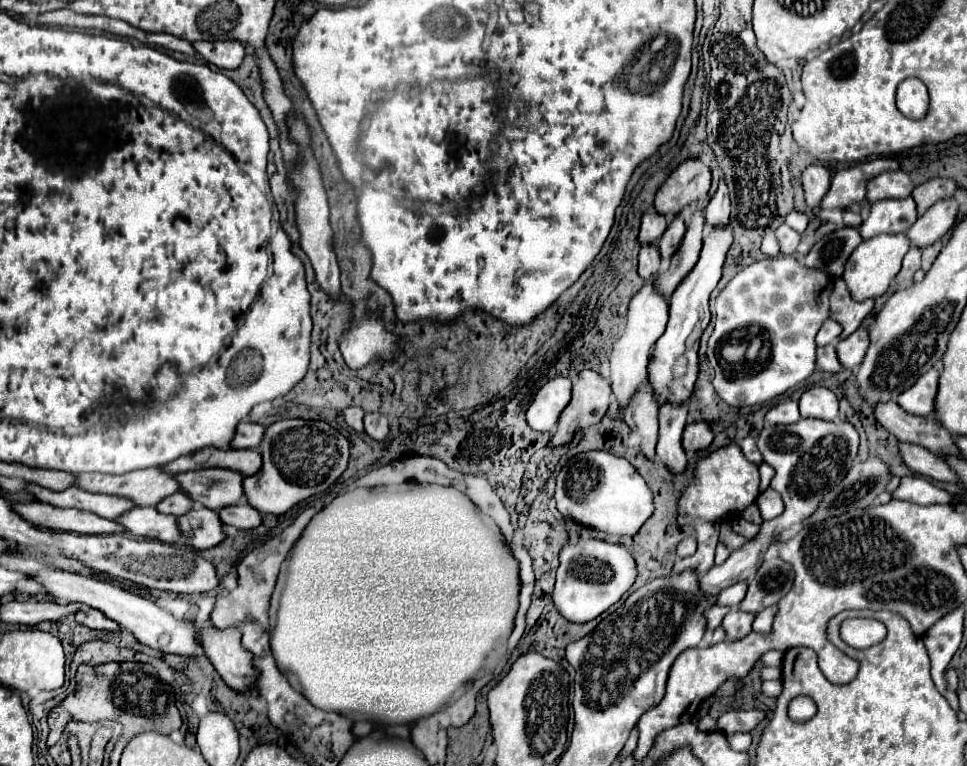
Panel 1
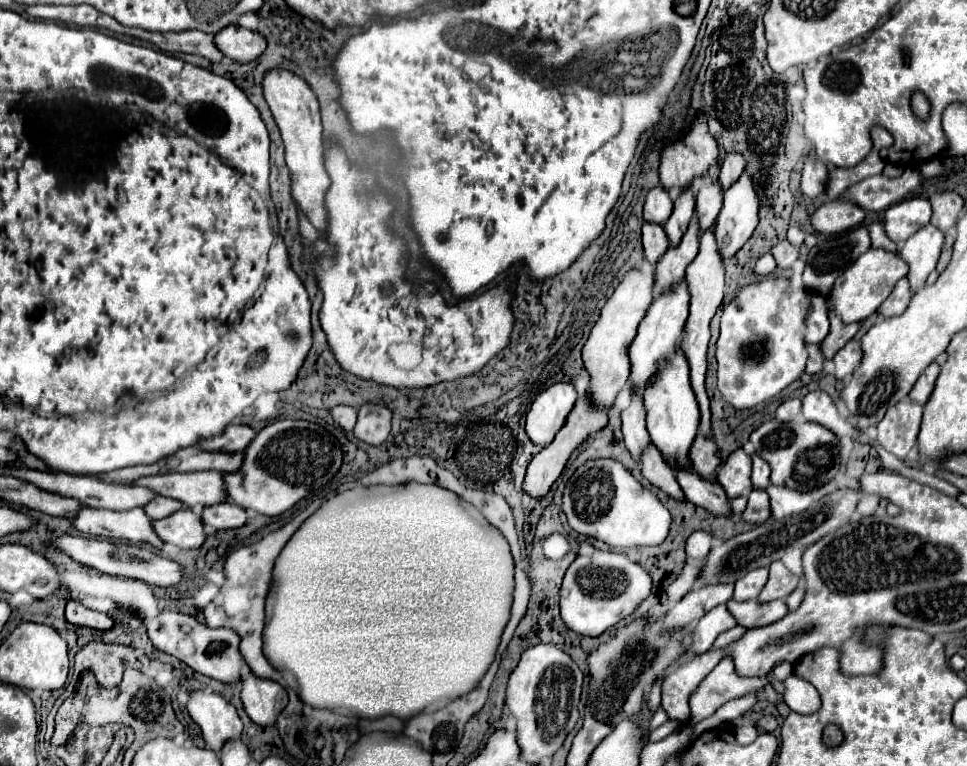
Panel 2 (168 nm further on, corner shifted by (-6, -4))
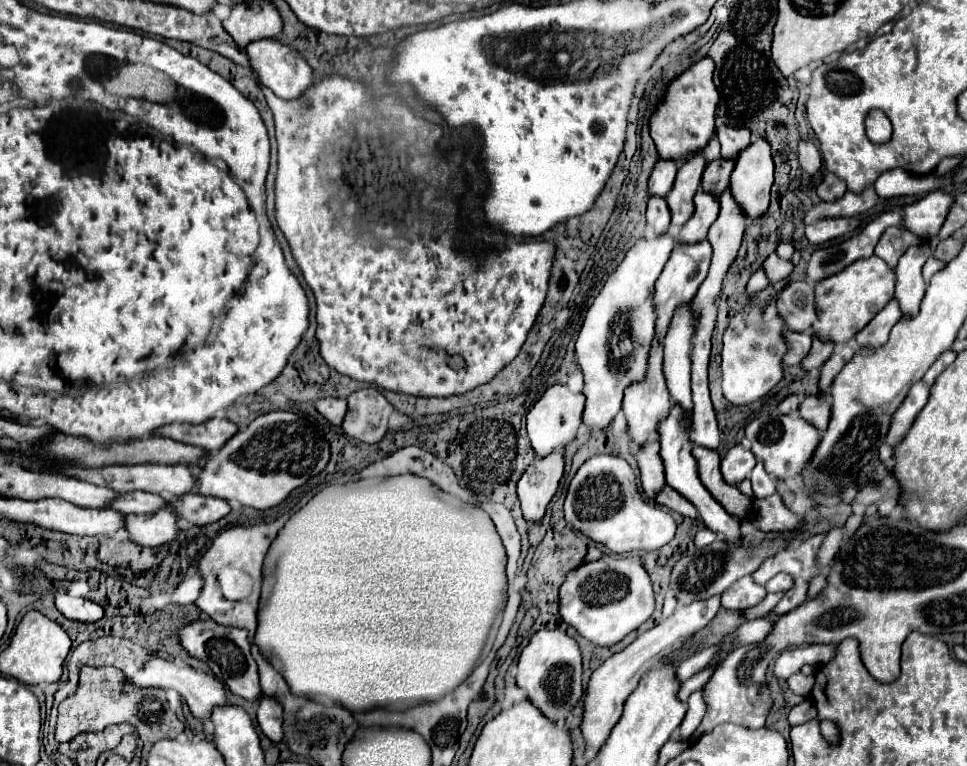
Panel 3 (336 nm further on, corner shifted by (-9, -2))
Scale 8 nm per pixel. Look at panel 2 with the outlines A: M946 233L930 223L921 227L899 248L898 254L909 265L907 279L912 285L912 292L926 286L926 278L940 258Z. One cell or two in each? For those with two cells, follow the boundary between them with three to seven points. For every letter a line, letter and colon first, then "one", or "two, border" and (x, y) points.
A: one

